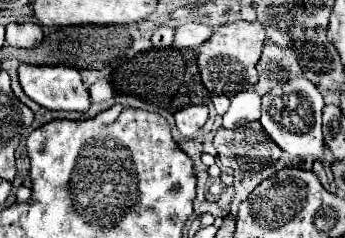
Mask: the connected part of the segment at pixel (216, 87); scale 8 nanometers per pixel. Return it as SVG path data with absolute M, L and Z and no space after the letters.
M234 21L228 25L222 25L214 31L214 35L198 47L198 65L204 87L212 95L226 95L234 97L236 93L244 89L252 89L258 83L258 71L256 63L262 55L262 47L266 41L266 29L258 21Z

